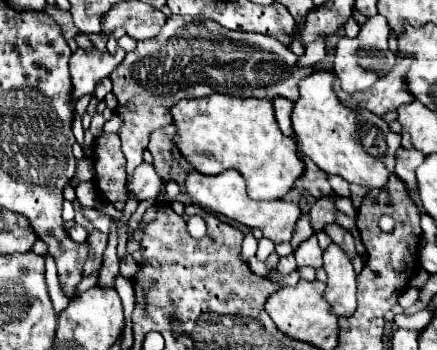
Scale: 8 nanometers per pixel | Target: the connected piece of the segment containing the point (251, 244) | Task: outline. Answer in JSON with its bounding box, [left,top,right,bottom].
[241,234,257,262]

